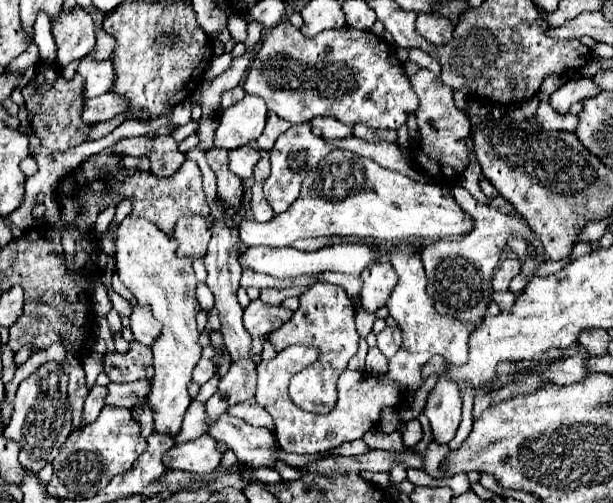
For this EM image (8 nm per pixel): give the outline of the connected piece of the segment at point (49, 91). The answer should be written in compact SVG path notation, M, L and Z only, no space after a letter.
M38 64L34 80L22 88L22 96L28 110L28 122L32 124L32 130L40 138L42 146L50 150L66 152L80 142L88 140L88 132L92 126L86 126L80 118L82 114L82 88L84 80L80 74L74 76L74 80L66 82L56 66L50 64Z

